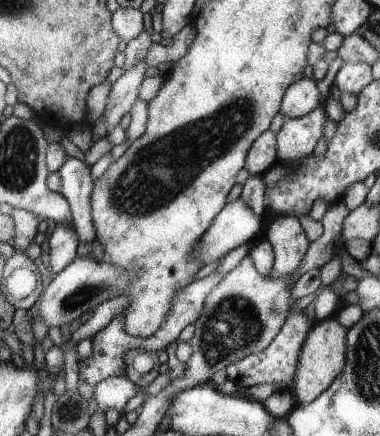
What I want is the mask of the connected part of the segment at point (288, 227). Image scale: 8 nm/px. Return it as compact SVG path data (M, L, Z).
M278 216L263 237L271 243L275 252L275 263L267 277L292 278L311 243L298 219L295 216Z

